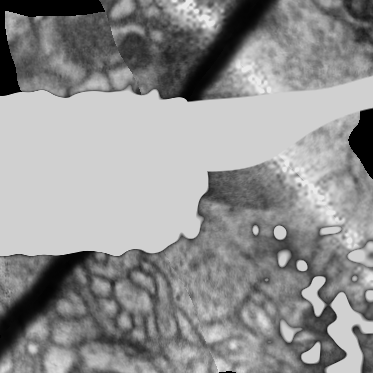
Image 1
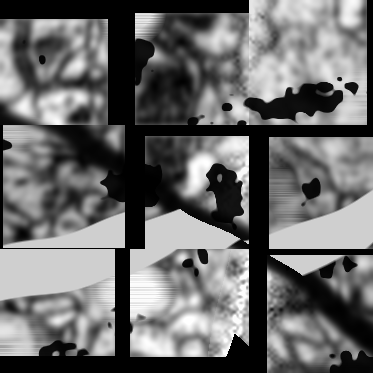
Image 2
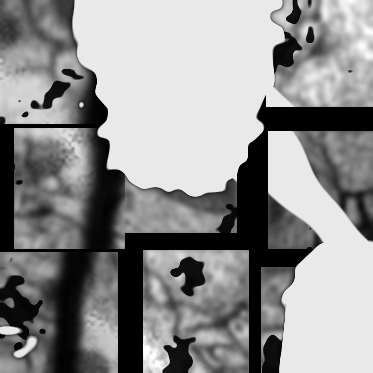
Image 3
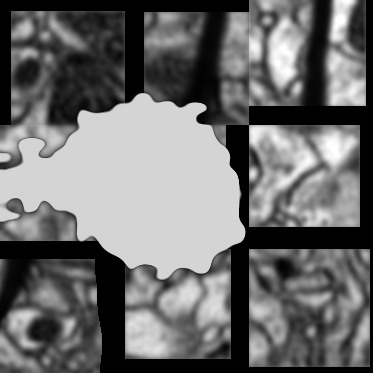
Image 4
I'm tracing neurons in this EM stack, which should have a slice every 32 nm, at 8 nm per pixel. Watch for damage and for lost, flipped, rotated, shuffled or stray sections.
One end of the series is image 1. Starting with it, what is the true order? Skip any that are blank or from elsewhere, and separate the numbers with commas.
1, 3, 4, 2

